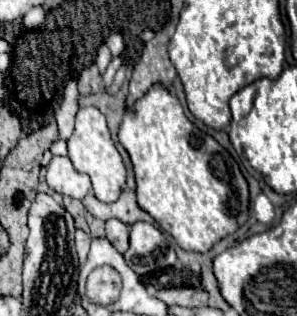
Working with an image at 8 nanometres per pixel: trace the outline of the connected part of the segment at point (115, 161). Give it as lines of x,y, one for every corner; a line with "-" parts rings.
81,107
77,111
77,117
75,117
75,129
73,129
73,135
67,139
67,153
69,153
69,159
75,167
75,171
79,173
85,173
91,177
91,183
93,183
93,193
99,201
103,203
111,203
119,197
123,185
125,185
125,165
121,161
121,155
117,153
113,141
111,141
111,135
109,135
109,129
107,129
107,123
105,123
105,117
101,115
99,109
95,107

